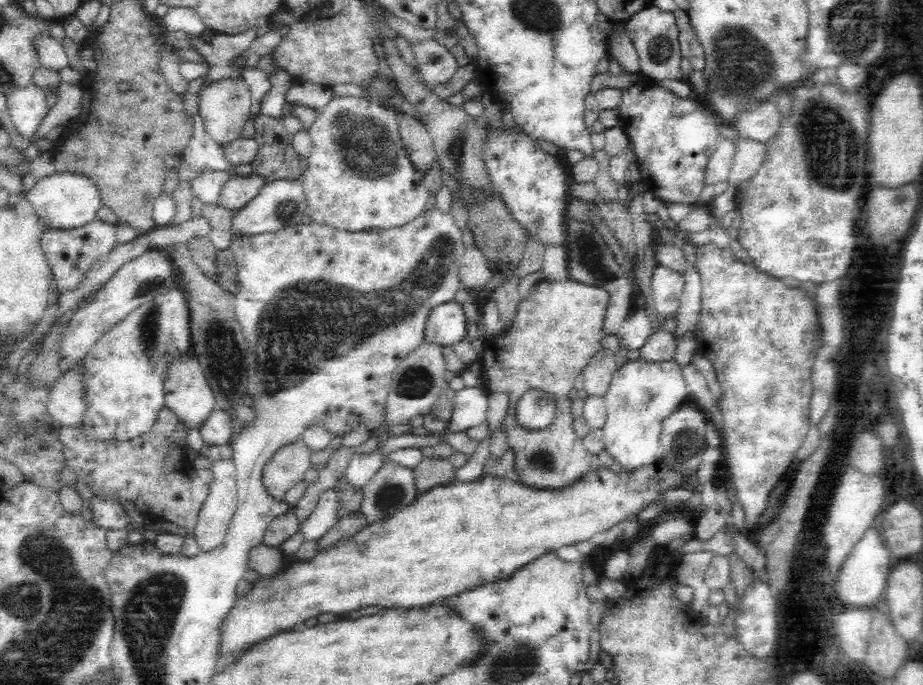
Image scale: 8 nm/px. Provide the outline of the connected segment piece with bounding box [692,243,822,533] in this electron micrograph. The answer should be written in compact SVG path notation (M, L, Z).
M707 243L696 245L696 266L701 274L701 309L698 314L698 320L695 322L695 328L692 330L696 339L696 348L698 348L700 356L712 365L712 370L716 373L716 379L721 384L722 396L719 398L717 405L721 410L724 421L723 444L724 462L728 466L728 472L731 473L731 480L734 484L736 497L745 511L745 528L748 533L752 532L758 525L758 518L764 512L767 501L766 498L773 490L775 484L780 481L780 477L790 466L792 458L796 458L796 450L801 447L806 433L809 432L809 404L812 394L812 385L810 384L810 374L812 374L812 364L818 354L820 345L822 344L822 331L818 317L816 317L815 299L804 294L800 287L788 287L780 278L774 278L766 272L760 272L758 268L754 268L750 263L744 263L741 259L732 253L730 246L721 248L718 244Z

